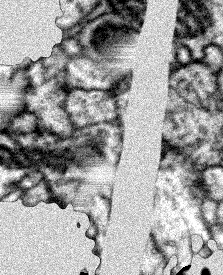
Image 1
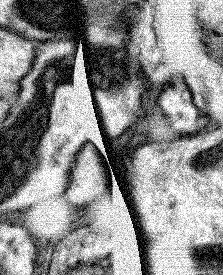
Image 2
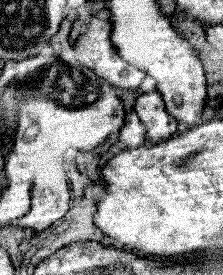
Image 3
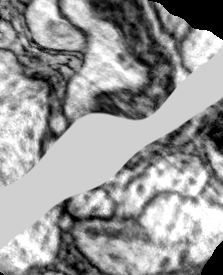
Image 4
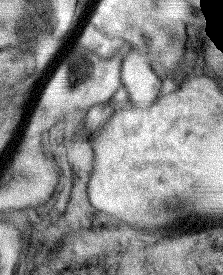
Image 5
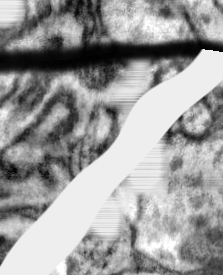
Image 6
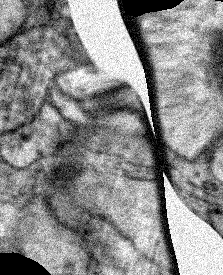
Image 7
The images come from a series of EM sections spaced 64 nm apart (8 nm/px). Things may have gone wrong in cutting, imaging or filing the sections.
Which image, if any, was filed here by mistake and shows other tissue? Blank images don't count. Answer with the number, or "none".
1

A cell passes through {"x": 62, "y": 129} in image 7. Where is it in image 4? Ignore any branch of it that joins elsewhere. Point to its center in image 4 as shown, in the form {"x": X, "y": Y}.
{"x": 185, "y": 173}

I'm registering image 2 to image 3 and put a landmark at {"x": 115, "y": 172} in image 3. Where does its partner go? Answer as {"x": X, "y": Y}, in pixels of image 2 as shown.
{"x": 135, "y": 163}

